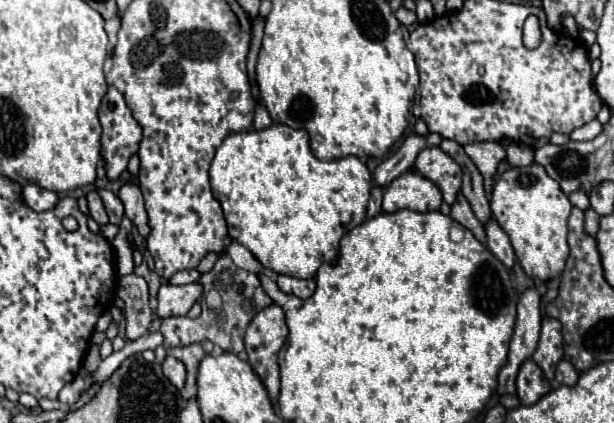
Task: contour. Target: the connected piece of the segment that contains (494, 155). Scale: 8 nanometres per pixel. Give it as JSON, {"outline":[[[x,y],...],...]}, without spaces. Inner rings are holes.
{"outline":[[[484,142],[484,144],[468,144],[464,147],[466,154],[474,160],[478,170],[482,172],[486,190],[492,190],[492,184],[494,184],[492,176],[494,176],[498,164],[506,158],[506,152],[502,146],[496,142]]]}

